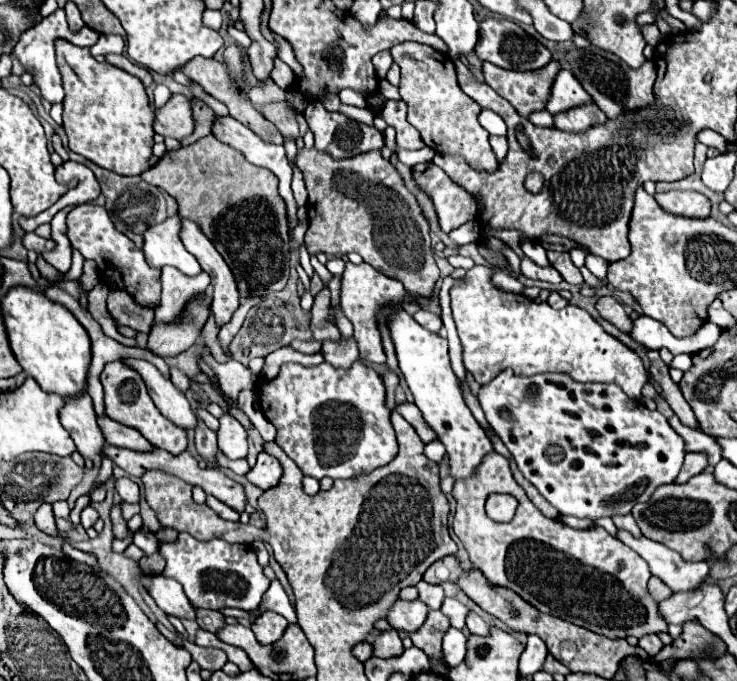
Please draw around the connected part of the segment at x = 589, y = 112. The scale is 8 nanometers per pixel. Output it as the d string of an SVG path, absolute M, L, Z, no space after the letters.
M588 104L588 106L580 106L580 108L572 108L568 112L556 114L554 126L564 130L564 132L580 134L596 124L606 124L606 120L608 118L604 116L604 112L596 104Z

